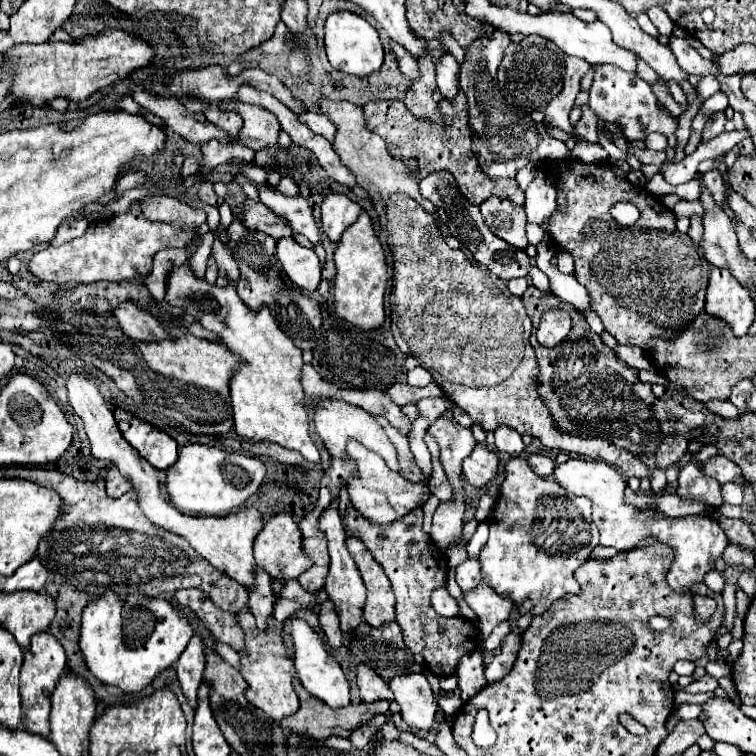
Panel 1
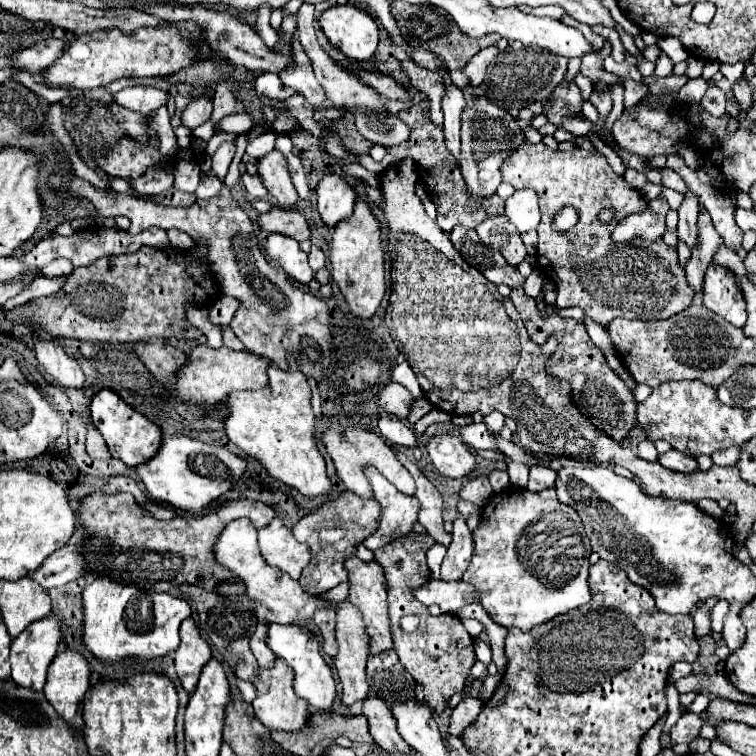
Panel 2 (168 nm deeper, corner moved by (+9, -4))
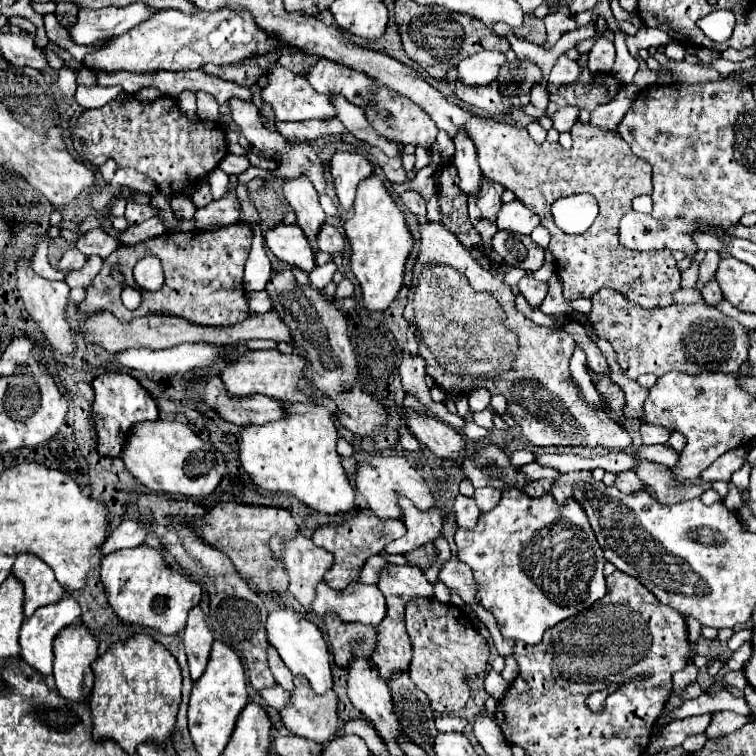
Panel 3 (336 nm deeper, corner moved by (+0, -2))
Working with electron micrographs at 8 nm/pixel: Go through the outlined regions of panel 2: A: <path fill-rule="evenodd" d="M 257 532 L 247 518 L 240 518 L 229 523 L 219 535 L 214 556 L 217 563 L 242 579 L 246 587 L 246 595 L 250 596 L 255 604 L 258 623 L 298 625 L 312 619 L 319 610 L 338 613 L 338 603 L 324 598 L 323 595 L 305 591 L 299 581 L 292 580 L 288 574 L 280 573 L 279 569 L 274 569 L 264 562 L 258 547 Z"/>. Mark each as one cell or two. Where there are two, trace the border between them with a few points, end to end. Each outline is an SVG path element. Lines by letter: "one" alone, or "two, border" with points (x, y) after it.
A: one

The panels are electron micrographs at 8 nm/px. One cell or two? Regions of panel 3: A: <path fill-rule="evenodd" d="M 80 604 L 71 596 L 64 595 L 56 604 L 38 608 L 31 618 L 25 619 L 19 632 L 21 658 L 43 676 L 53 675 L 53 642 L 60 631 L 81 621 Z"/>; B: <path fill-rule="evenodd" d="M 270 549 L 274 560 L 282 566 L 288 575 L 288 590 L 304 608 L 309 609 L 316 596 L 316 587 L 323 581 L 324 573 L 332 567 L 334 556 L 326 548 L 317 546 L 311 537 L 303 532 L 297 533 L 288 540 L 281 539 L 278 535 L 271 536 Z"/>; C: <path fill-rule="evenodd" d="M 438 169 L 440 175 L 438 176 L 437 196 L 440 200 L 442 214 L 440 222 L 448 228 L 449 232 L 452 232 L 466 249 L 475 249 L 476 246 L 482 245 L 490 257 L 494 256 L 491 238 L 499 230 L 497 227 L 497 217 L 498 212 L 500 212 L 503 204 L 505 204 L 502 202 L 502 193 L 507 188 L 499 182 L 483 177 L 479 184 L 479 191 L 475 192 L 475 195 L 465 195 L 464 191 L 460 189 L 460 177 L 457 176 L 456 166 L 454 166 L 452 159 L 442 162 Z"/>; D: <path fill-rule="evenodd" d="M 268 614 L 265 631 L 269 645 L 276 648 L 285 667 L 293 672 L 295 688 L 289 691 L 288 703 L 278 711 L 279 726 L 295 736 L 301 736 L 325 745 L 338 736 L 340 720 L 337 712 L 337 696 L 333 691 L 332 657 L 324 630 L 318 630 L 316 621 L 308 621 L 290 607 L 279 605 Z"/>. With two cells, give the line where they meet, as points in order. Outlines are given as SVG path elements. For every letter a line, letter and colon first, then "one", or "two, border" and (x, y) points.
A: one
B: one
C: two, border (467, 195), (468, 219), (478, 232), (481, 244)
D: two, border (293, 675), (301, 674), (307, 680), (311, 689), (317, 694), (329, 690), (332, 691)

